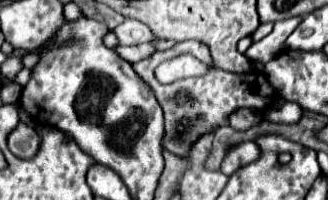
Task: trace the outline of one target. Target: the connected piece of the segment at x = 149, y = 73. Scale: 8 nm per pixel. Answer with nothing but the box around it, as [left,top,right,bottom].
[134,40,274,156]

